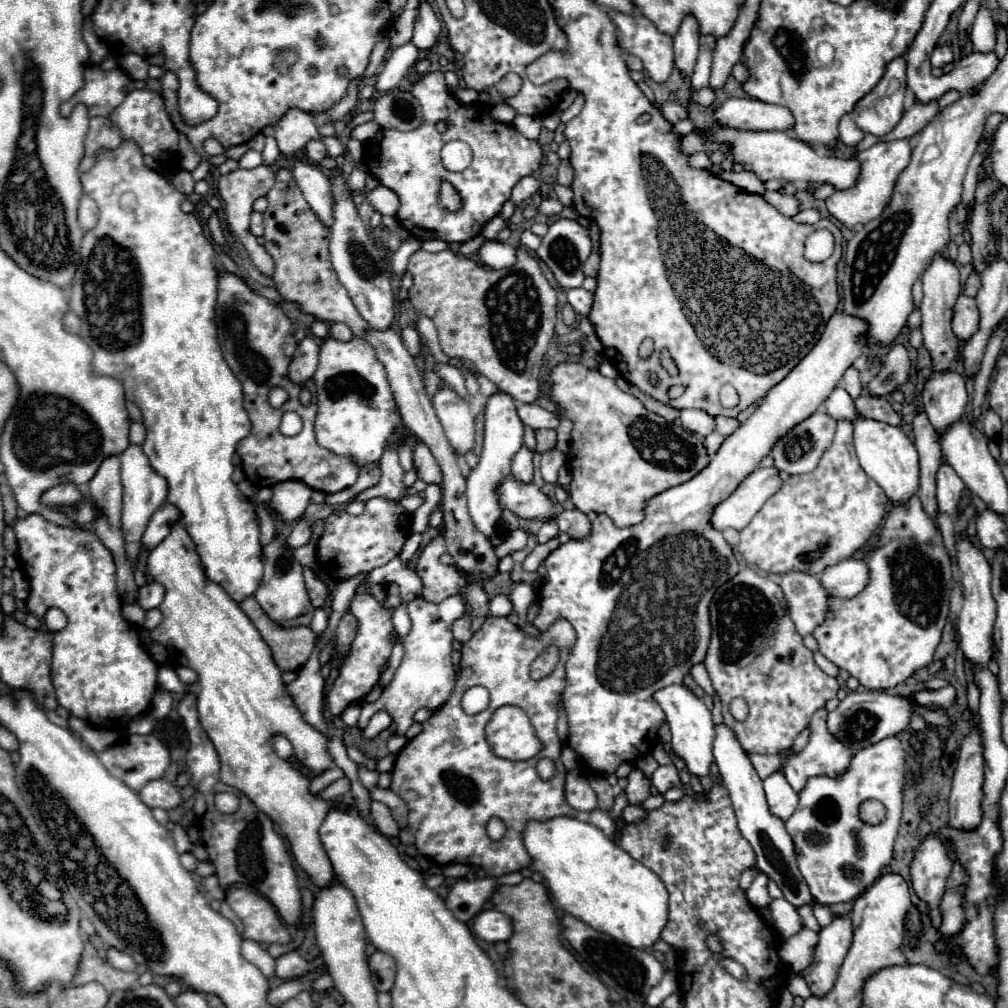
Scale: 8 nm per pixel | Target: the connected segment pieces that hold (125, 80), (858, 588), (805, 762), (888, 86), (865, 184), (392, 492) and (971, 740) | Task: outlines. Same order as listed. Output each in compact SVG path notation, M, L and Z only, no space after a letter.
M93 64L85 70L85 86L61 106L61 112L69 116L73 106L83 102L89 108L89 116L109 116L133 88L133 80L123 70L103 70Z
M849 558L835 566L829 566L823 572L823 576L819 576L819 580L831 596L851 598L863 592L863 588L867 586L867 576L869 572L867 572L865 560Z
M825 708L817 710L813 714L809 732L811 734L809 734L807 746L799 754L795 754L795 756L791 754L783 764L783 774L795 792L801 792L811 776L831 776L831 778L841 776L843 772L847 772L847 768L851 764L851 756L853 756L851 748L847 748L841 740L835 740L835 736L831 736L831 732L827 730L827 710Z
M899 56L887 64L879 84L855 104L851 112L855 124L865 134L883 138L903 116L905 90L905 58Z
M911 140L877 142L875 146L871 146L863 152L855 152L855 158L861 162L861 176L859 176L857 184L849 190L835 192L831 198L825 200L829 214L835 216L847 228L855 228L857 224L867 224L869 220L875 220L875 216L879 216L879 212L883 212L885 204L893 196L897 176L911 162Z
M393 436L391 444L387 446L387 450L379 462L379 466L381 466L379 484L363 490L361 494L355 496L355 500L367 502L369 498L375 498L375 496L381 496L387 500L401 500L407 496L407 486L403 484L403 468L401 468L399 458L397 458L397 440L399 438L401 436Z
M977 728L963 740L957 760L951 796L949 796L949 826L973 830L981 822L983 798L983 746Z

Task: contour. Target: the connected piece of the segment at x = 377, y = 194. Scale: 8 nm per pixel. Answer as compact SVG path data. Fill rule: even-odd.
M383 184L377 186L375 190L367 192L365 196L373 204L373 208L377 212L381 212L383 216L395 216L397 210L399 210L399 196L391 188L387 188Z

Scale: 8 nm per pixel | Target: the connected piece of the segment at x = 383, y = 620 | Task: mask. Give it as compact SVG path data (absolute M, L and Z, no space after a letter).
M355 594L353 602L351 602L351 612L359 620L359 632L357 632L351 652L347 654L343 666L339 668L339 676L335 678L331 692L327 696L329 710L335 716L339 716L349 704L365 698L365 694L377 684L381 668L389 660L391 648L393 648L393 642L391 642L391 632L393 632L391 614L393 614L393 610L385 610L385 606L379 604L371 594Z

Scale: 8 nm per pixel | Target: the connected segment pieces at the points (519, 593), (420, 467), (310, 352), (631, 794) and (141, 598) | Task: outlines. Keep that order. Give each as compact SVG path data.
M519 582L515 586L515 590L511 592L511 604L513 604L513 612L517 616L517 626L523 628L527 622L527 610L531 606L531 602L535 600L535 590L531 584Z
M417 442L417 448L415 448L415 456L413 456L413 462L415 462L415 470L417 470L417 476L427 482L427 484L441 484L441 468L437 464L437 460L433 458L431 450L423 444L423 442Z
M307 336L295 350L293 360L289 364L289 378L295 384L303 384L309 380L317 370L317 358L319 358L319 342L311 336Z
M633 770L627 778L629 778L629 784L625 788L627 800L633 806L641 806L641 802L651 794L651 784L641 770Z
M149 582L149 584L139 588L137 604L143 610L151 610L151 608L157 608L163 602L163 596L165 596L165 588L159 582Z

